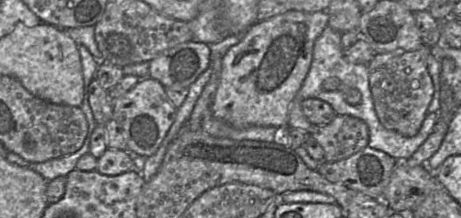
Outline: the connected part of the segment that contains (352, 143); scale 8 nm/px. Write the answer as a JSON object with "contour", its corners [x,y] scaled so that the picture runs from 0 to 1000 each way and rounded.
{"contour":[[[729,523],[709,569],[679,573],[668,615],[683,633],[703,693],[701,739],[727,743],[761,716],[798,670],[800,596],[796,569],[768,532]]]}

